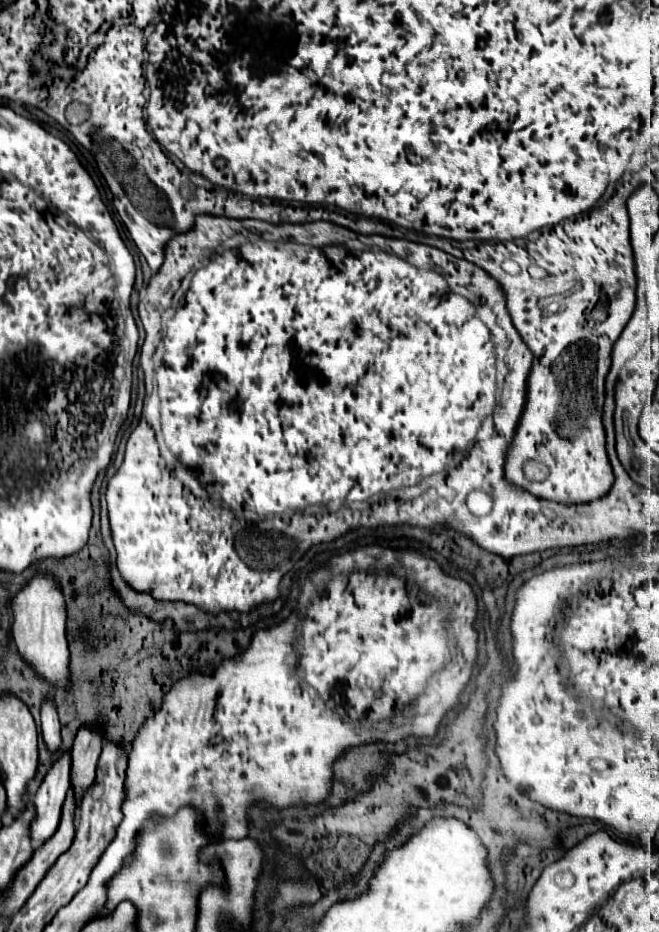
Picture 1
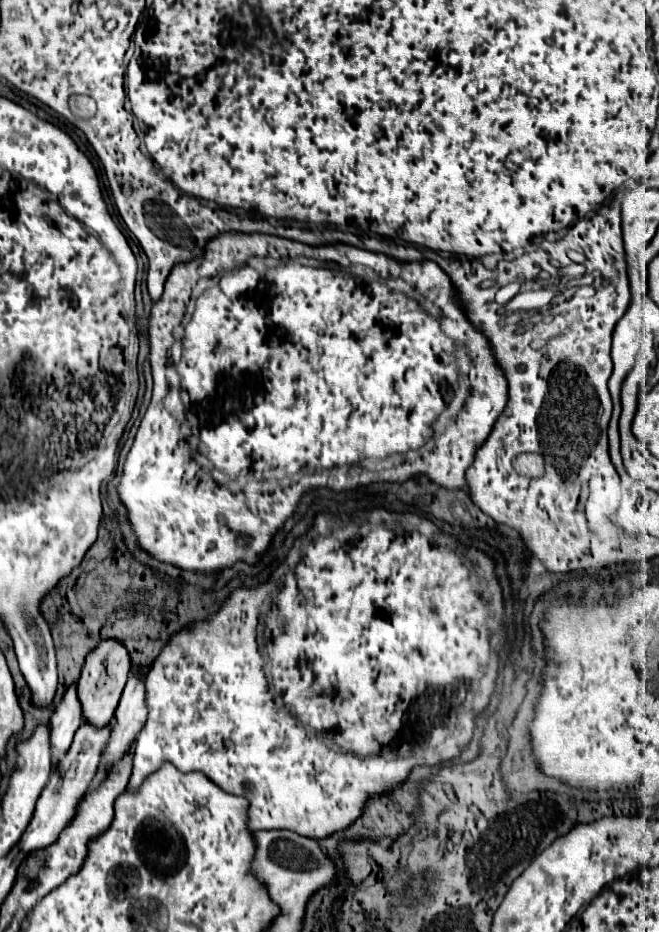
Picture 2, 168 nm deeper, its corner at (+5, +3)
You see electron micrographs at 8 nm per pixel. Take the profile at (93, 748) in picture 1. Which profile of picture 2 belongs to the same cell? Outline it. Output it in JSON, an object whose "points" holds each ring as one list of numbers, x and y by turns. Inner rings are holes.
{"points":[[107,638,101,640,95,650,91,650,83,662,81,668,81,678,79,678,79,700,83,706,83,718,89,720,95,726,105,726,107,722,111,722,109,718,113,718,117,702,123,694,125,682,127,682,127,674,129,674,131,662,129,662,129,650,125,650,125,646,121,646,121,642,117,642,115,638]]}

